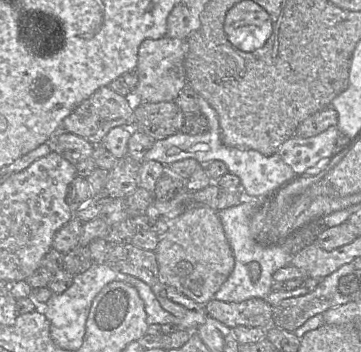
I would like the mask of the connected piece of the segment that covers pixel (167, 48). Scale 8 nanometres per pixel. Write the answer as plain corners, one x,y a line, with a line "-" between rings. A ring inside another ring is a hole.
164,36
159,39
145,39
138,49
136,70
138,83
132,90
132,99
136,102
174,101
180,91
187,85
184,59
186,39

